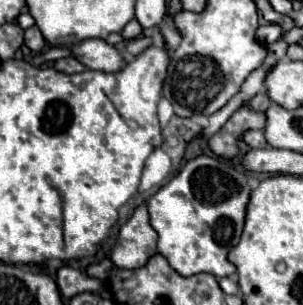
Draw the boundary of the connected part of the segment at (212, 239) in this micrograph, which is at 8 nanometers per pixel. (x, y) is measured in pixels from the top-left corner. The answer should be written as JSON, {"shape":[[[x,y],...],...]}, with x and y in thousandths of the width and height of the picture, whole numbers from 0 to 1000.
{"shape":[[[653,508],[488,652],[495,738],[521,764],[521,823],[581,895],[601,908],[647,895],[752,908],[779,895],[746,843],[792,790],[825,626],[812,574],[779,561],[766,534]]]}

